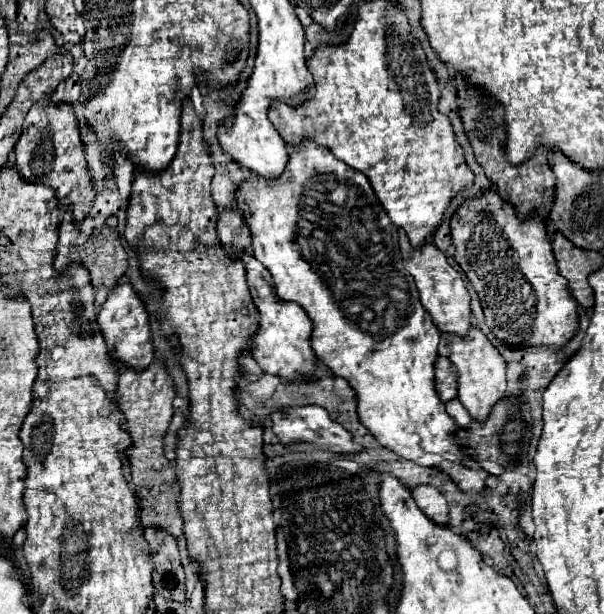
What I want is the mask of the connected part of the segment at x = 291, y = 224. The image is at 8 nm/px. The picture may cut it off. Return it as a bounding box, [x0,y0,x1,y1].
[236,139,488,493]

